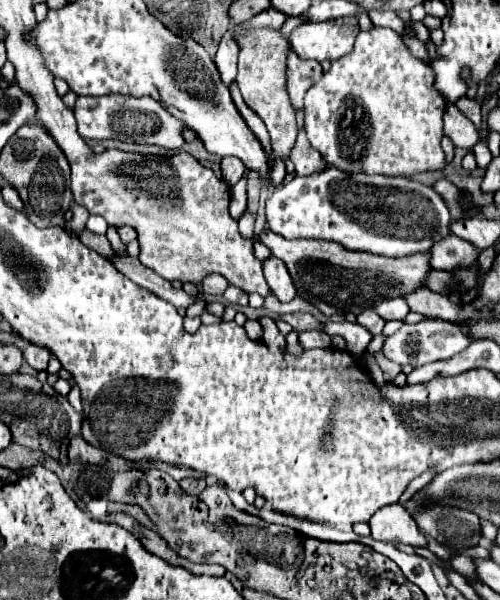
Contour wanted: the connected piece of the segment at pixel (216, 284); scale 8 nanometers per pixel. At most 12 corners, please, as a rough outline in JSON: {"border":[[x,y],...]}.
{"border":[[221,274],[203,280],[203,294],[221,296],[229,282]]}

